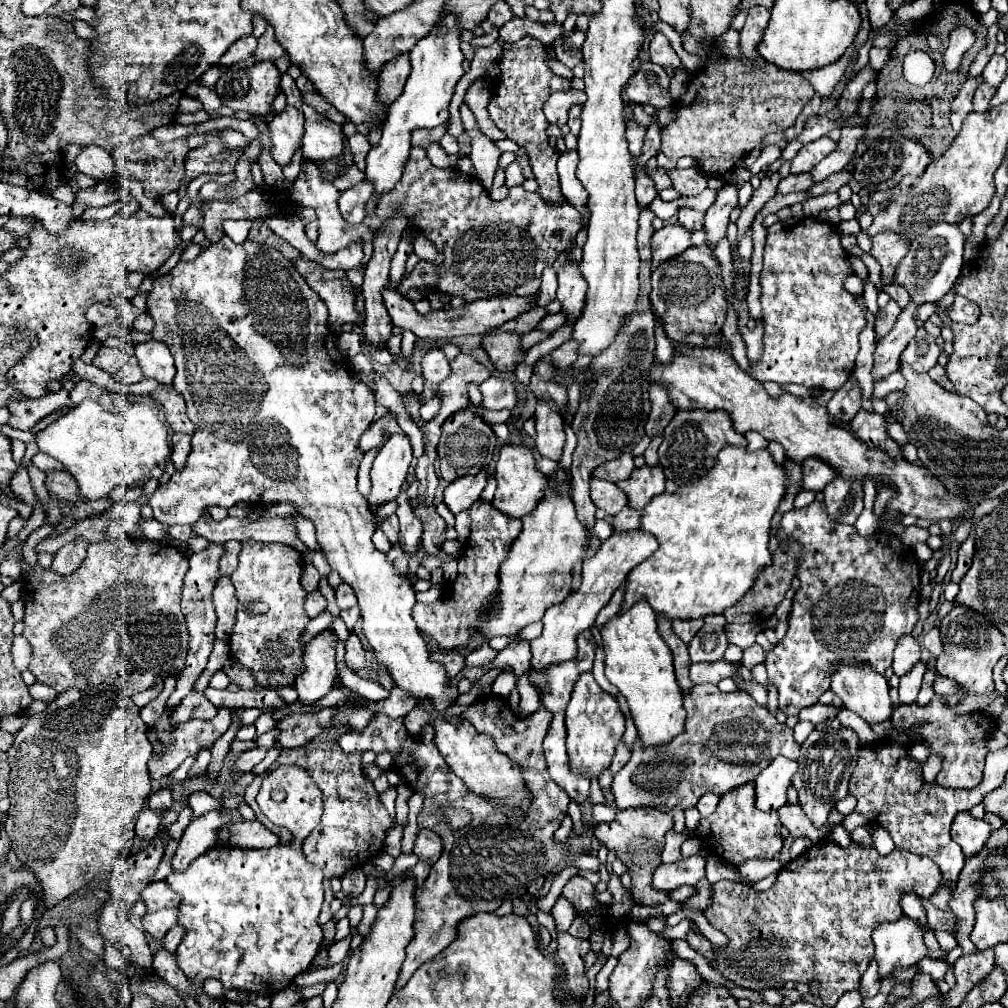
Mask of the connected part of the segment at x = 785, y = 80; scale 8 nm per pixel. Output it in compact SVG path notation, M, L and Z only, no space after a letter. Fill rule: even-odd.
M755 5L749 9L745 27L739 31L741 55L755 65L723 57L691 77L687 91L675 105L675 121L661 129L661 149L671 161L693 157L705 173L725 175L745 153L759 149L765 135L779 133L793 125L803 107L813 99L815 89L803 75L783 71L757 53L767 21L769 9Z

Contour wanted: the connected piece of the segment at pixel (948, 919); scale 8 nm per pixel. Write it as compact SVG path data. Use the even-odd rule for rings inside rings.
M921 897L921 903L923 903L925 911L927 911L927 923L929 923L931 931L949 931L949 933L953 933L953 929L955 929L955 921L953 919L955 917L951 913L935 909L933 903L929 899L925 899L925 897Z

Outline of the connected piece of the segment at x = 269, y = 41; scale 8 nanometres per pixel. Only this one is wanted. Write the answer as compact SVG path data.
M267 25L265 35L259 37L259 45L257 45L257 51L253 53L253 57L257 61L265 61L265 59L279 59L281 55L285 55L285 49L281 49L281 45L277 45L273 27Z

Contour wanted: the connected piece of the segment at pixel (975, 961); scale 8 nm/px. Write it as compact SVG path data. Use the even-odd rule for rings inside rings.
M985 949L985 953L975 951L969 955L961 955L953 963L957 985L947 993L947 1007L959 1007L969 989L973 989L973 985L977 985L985 975L989 975L993 965L995 965L993 949Z

